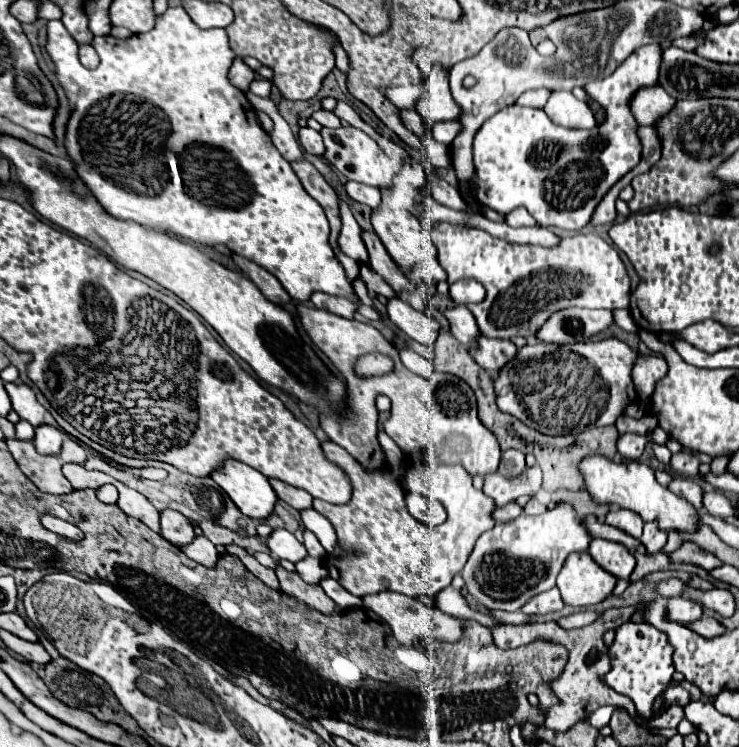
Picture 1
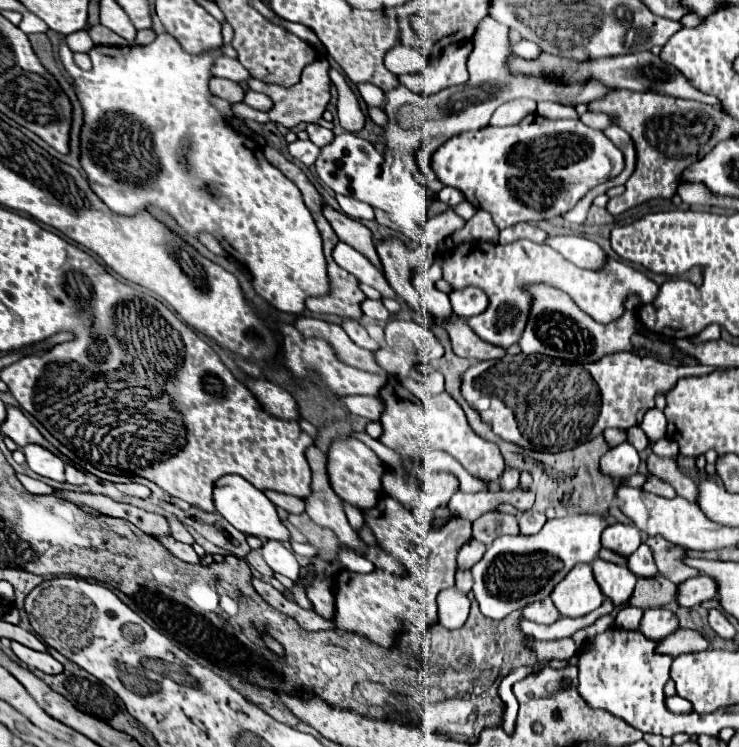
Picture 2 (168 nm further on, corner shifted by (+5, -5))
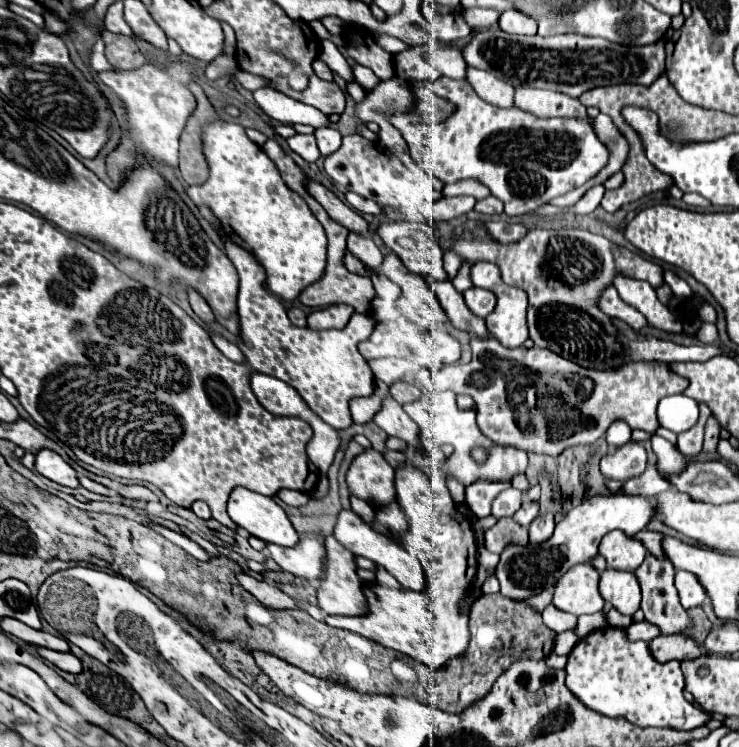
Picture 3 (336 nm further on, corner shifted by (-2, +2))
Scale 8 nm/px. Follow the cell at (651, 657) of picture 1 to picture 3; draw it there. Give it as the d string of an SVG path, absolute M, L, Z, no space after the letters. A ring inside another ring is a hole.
M606 627L584 637L568 655L566 687L584 707L606 715L624 717L638 727L670 727L678 731L704 725L710 715L688 703L682 695L684 677L678 661L660 665L650 657L644 641L628 641L624 629Z

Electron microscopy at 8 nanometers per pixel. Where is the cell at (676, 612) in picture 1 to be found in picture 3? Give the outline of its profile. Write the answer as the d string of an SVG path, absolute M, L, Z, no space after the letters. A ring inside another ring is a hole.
M640 621L640 623L632 623L628 629L628 639L632 641L652 641L654 637L660 635L660 631L656 627L652 627L648 621Z

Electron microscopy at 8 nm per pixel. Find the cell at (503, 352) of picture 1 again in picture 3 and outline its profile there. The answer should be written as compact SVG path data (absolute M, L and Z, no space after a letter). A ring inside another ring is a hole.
M426 277L426 281L436 291L438 299L440 299L440 305L444 307L450 323L456 329L468 331L472 337L482 337L482 339L488 337L488 329L484 325L484 319L470 313L470 309L464 303L462 293L458 293L448 279L446 281L432 281L432 277Z

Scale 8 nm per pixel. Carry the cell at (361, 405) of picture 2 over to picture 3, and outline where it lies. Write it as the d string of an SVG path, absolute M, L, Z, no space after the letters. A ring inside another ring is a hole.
M376 381L376 389L374 395L370 395L368 399L352 399L350 401L350 415L354 423L368 423L374 419L374 415L380 411L380 403L384 397L388 397L388 385L384 385L382 381Z

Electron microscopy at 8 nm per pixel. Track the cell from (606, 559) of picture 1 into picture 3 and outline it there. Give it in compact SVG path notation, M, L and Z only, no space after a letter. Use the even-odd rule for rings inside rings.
M606 569L600 575L600 593L608 605L624 615L634 615L640 609L640 585L630 571Z

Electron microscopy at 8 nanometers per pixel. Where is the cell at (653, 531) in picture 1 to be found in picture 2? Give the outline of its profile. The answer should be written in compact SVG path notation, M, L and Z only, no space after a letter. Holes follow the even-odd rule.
M641 542L637 552L633 552L633 556L629 556L627 566L631 568L631 572L635 572L635 576L655 576L657 574L657 566L653 560L651 548L645 542Z

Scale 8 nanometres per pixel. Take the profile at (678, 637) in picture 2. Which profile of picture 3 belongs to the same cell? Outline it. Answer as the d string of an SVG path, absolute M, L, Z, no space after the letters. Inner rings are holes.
M668 635L668 637L656 637L648 643L648 649L652 649L652 657L656 661L666 663L666 661L686 661L686 659L696 659L702 655L702 647L686 637L686 635Z

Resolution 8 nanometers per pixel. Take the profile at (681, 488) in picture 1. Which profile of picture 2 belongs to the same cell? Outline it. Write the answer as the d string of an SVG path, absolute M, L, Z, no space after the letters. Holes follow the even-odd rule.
M649 476L647 482L643 484L643 490L651 492L651 494L657 494L657 496L663 496L663 498L677 496L677 492L673 492L673 486L665 484L663 480L657 480L657 476Z

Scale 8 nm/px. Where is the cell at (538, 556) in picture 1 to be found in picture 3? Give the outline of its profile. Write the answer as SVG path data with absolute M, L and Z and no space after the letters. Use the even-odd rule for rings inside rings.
M598 495L590 497L566 517L556 523L554 535L544 541L542 545L510 545L500 555L500 563L496 567L496 577L500 581L500 593L514 601L526 601L528 597L540 593L542 589L554 587L554 583L574 565L588 563L598 555L598 545L602 537L610 531L624 531L626 535L636 535L642 531L652 517L656 515L656 503L644 497L630 497L630 495Z

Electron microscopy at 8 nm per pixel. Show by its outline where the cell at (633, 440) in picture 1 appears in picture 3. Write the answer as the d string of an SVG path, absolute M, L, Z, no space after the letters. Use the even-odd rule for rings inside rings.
M630 441L612 453L604 455L600 461L600 471L606 479L628 481L632 477L642 475L646 469L646 451L638 443Z

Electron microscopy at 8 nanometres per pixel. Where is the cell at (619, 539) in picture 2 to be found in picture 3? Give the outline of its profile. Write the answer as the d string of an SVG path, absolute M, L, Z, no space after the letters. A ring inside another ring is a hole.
M622 531L608 533L602 539L598 553L606 559L606 565L610 569L620 571L636 571L646 557L644 545L640 545L640 541L636 541L634 537L624 535Z

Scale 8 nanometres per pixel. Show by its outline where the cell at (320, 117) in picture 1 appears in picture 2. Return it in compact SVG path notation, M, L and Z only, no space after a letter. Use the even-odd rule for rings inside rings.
M307 124L307 134L309 134L309 138L321 148L321 146L325 146L325 144L329 144L331 140L333 140L333 130L327 130L327 128L323 128L323 126L317 126L317 124Z

